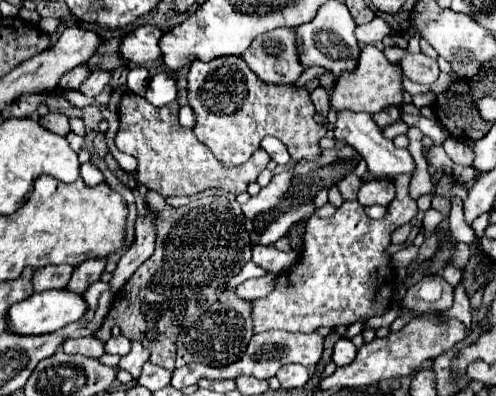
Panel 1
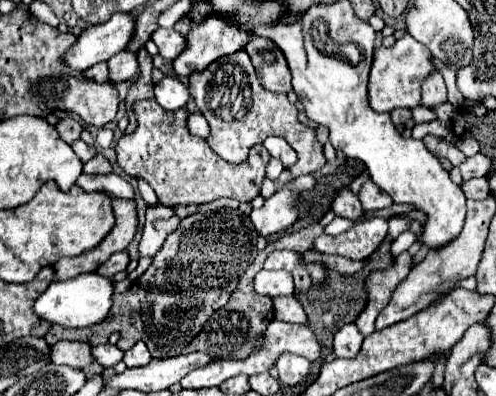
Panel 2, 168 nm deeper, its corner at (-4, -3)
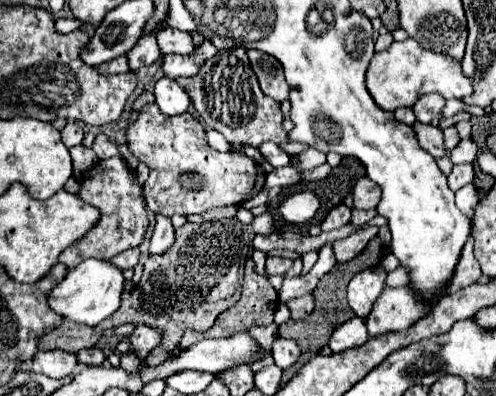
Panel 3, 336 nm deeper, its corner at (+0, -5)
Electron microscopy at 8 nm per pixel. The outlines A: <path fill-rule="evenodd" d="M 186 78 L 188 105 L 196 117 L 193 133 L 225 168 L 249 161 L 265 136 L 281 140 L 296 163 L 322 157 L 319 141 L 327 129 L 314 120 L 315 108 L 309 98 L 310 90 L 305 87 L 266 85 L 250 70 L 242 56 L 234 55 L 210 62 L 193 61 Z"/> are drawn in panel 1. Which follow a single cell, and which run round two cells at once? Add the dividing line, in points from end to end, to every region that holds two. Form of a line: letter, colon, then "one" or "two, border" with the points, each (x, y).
A: one

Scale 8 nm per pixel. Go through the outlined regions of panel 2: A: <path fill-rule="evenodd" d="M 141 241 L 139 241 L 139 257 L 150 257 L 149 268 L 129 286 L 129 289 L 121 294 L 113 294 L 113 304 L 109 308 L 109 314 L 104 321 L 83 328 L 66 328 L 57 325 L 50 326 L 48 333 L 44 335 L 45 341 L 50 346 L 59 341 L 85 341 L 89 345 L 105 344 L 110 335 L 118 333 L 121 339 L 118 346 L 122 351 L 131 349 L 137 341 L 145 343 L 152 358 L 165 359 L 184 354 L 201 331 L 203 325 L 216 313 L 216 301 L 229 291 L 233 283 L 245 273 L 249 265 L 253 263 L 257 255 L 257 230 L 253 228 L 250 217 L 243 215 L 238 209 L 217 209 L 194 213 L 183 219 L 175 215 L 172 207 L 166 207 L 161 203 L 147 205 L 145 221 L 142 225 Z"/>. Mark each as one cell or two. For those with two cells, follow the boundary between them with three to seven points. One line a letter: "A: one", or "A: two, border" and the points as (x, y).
A: two, border (181, 219), (177, 227), (166, 237), (152, 258)

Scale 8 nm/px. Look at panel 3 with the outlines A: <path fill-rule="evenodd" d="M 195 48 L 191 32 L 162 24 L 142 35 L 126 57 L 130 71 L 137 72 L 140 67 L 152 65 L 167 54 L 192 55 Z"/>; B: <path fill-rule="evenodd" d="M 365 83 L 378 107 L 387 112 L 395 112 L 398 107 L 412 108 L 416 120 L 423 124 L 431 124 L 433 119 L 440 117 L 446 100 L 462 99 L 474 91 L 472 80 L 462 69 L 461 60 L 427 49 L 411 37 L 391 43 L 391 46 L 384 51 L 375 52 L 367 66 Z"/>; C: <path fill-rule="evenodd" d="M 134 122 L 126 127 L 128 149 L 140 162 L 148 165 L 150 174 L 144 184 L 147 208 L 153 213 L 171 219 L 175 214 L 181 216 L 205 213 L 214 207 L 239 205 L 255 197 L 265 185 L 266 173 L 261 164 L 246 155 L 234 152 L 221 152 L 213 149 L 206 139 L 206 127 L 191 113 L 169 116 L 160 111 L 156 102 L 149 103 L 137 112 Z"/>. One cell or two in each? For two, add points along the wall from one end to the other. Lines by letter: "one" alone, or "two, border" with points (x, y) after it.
A: two, border (165, 26), (156, 34), (156, 41), (162, 55)
B: two, border (445, 100), (439, 94), (429, 92), (422, 95), (412, 107)
C: one

